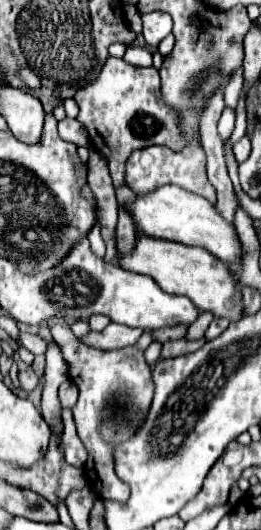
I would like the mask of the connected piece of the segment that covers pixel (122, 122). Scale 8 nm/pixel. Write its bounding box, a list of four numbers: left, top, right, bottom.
[74,58,186,188]

